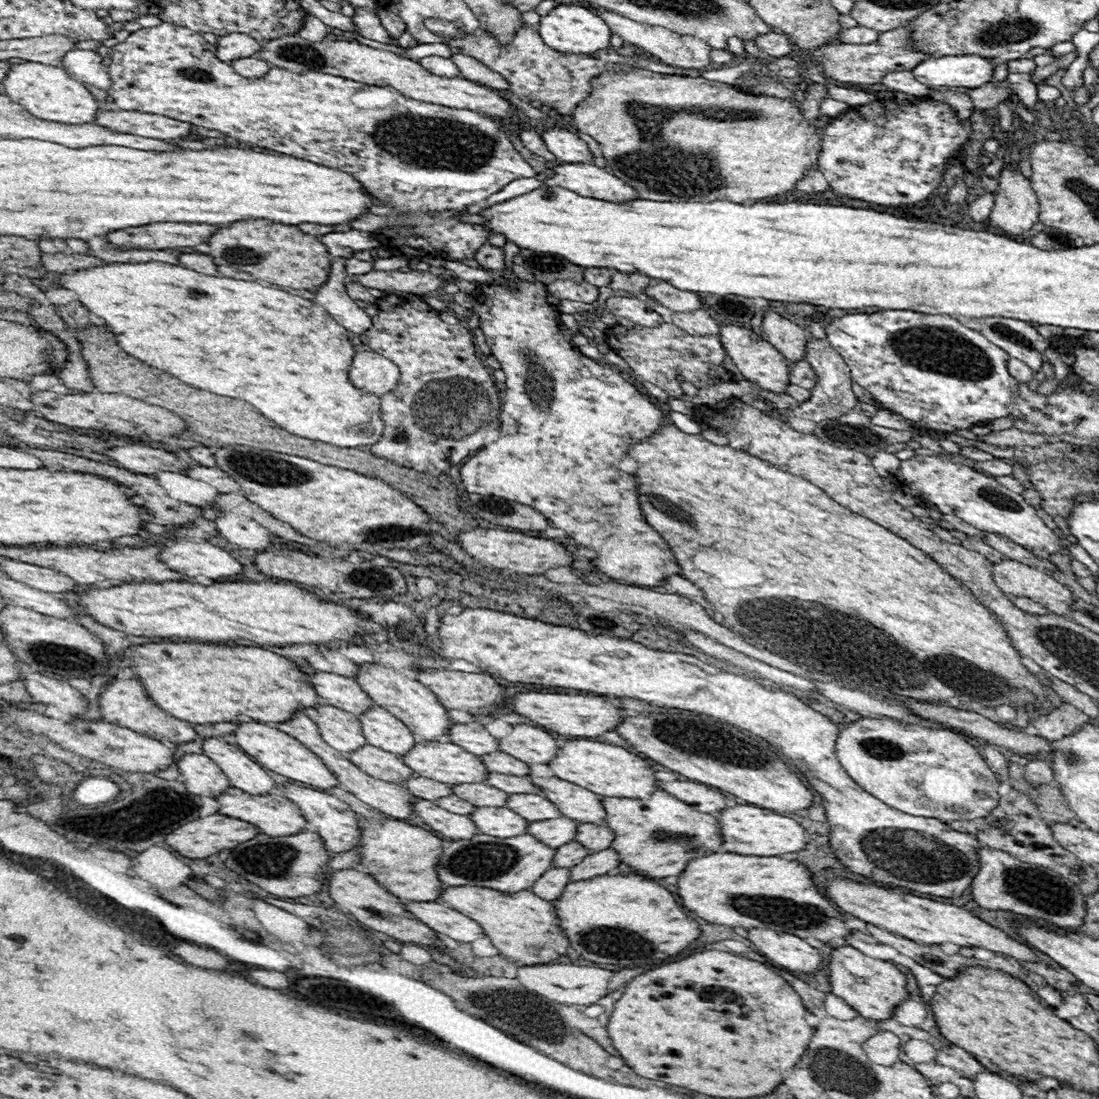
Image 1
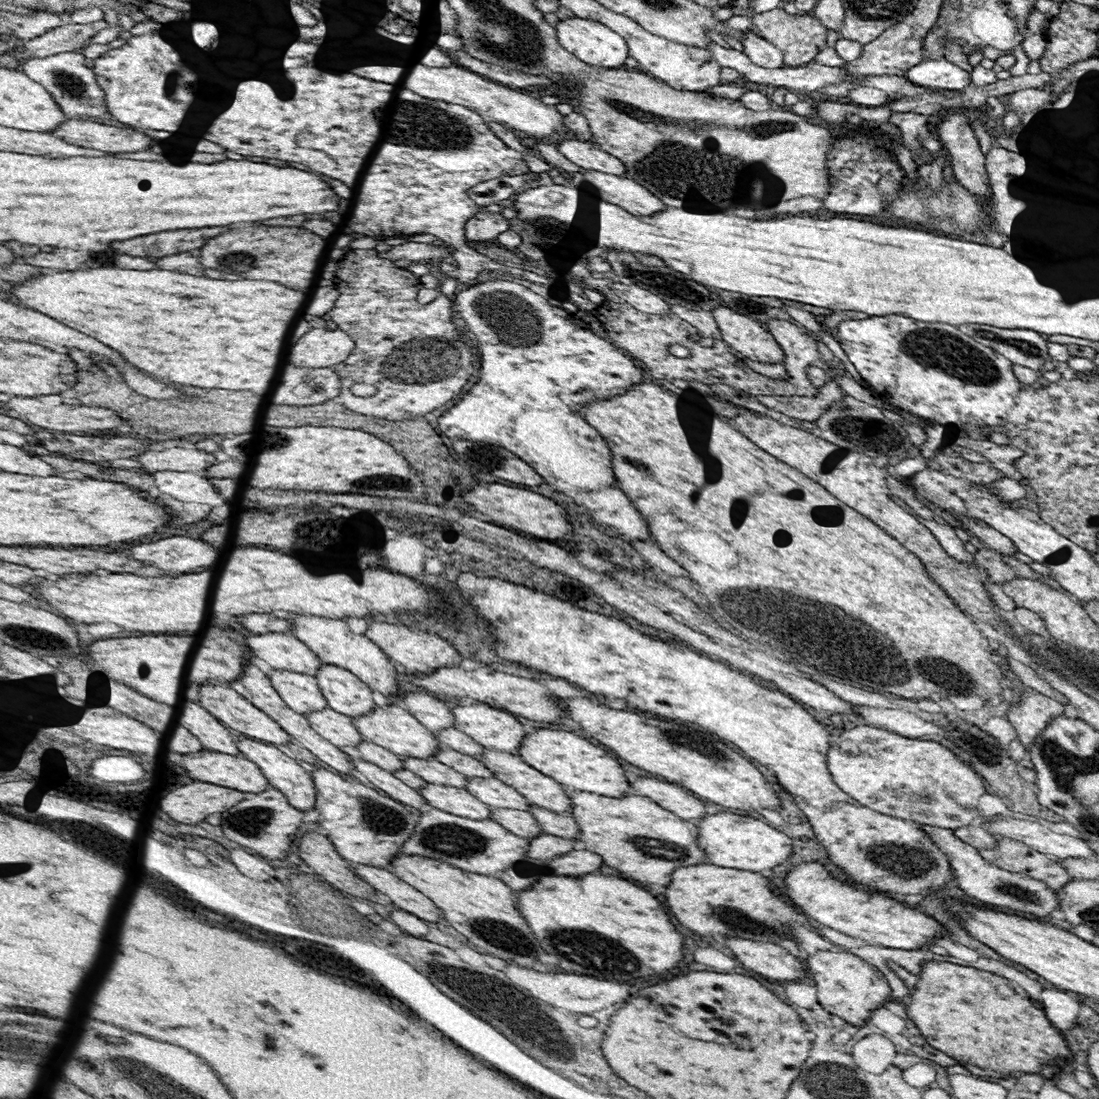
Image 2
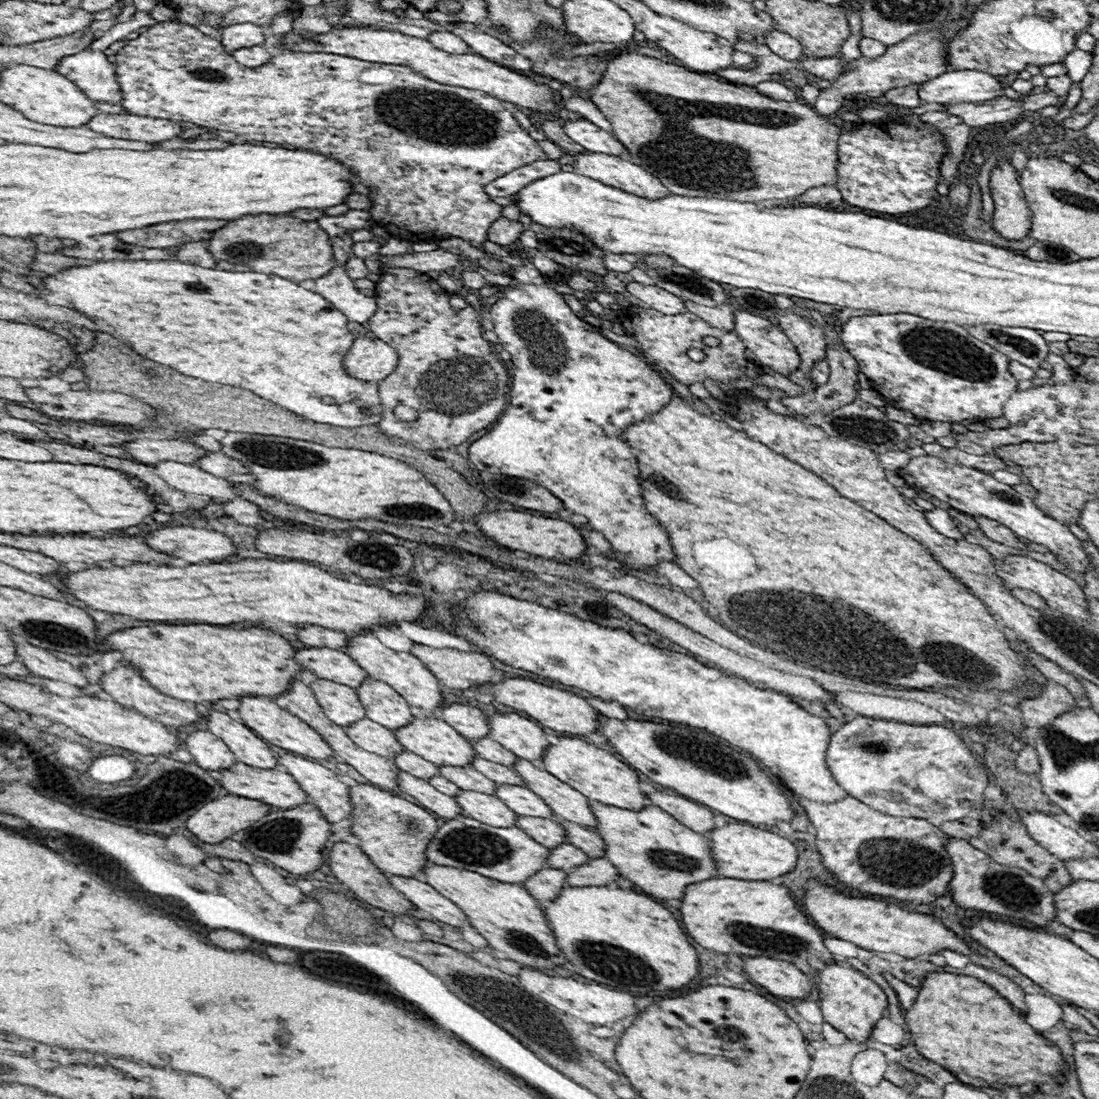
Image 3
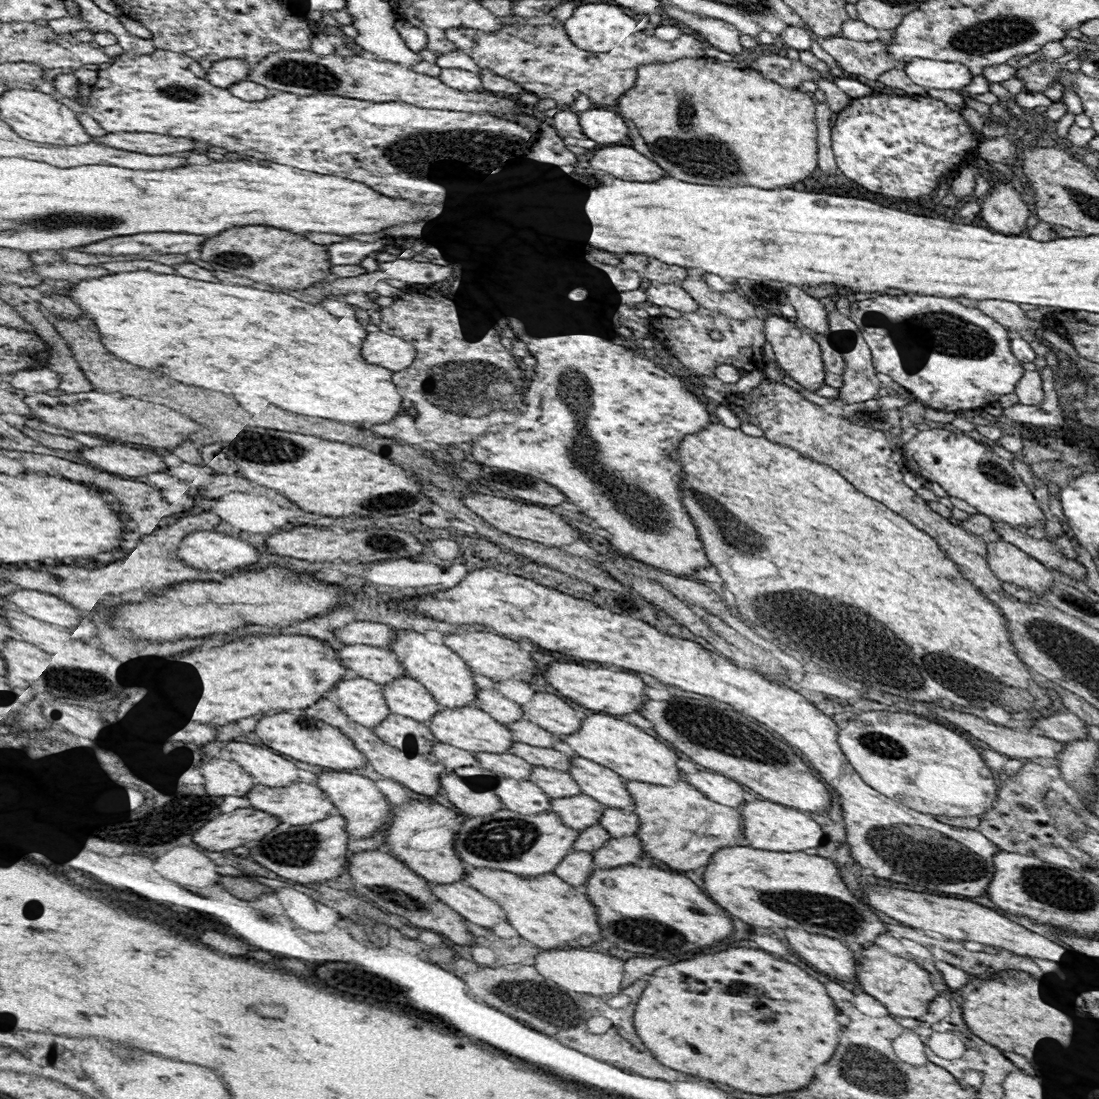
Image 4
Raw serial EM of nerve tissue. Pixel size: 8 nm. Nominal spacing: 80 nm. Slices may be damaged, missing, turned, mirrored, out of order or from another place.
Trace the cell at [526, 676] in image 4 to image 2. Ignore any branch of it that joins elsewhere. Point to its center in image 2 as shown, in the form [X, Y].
[416, 651]

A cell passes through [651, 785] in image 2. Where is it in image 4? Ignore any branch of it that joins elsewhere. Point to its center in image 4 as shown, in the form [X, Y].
[724, 790]

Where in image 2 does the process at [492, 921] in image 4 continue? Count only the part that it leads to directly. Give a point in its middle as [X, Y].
[404, 896]

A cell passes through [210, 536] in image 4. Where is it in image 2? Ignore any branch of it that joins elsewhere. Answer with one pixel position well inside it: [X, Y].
[176, 553]

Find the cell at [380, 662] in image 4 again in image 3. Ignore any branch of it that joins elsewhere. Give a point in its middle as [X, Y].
[335, 666]

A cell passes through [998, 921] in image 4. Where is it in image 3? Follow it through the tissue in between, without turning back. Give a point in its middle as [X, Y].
[879, 927]

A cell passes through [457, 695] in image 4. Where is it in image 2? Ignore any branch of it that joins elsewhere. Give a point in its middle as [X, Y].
[330, 641]

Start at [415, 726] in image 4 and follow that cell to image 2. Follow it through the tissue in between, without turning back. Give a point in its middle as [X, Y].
[338, 730]

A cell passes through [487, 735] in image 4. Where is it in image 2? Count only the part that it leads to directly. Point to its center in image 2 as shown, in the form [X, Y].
[402, 734]

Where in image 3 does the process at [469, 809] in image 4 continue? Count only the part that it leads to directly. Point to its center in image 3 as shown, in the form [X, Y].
[446, 806]

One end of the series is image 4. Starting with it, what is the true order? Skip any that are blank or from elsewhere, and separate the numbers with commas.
4, 1, 3, 2

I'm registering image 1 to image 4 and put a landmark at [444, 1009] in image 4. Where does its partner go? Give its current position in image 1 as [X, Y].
[432, 1023]

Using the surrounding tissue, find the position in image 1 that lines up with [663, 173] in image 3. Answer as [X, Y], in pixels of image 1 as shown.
[641, 181]

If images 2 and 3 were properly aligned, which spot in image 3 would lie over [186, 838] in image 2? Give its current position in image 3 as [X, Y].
[210, 859]

